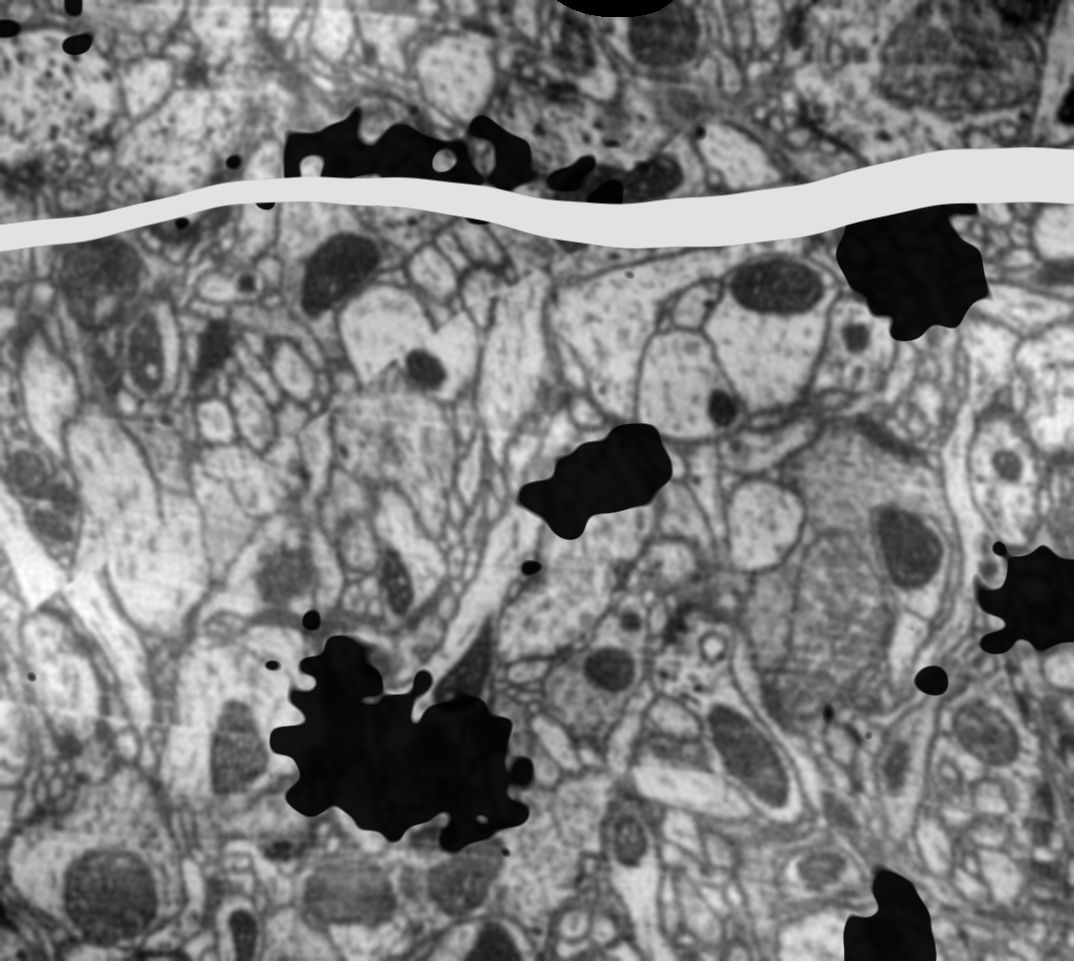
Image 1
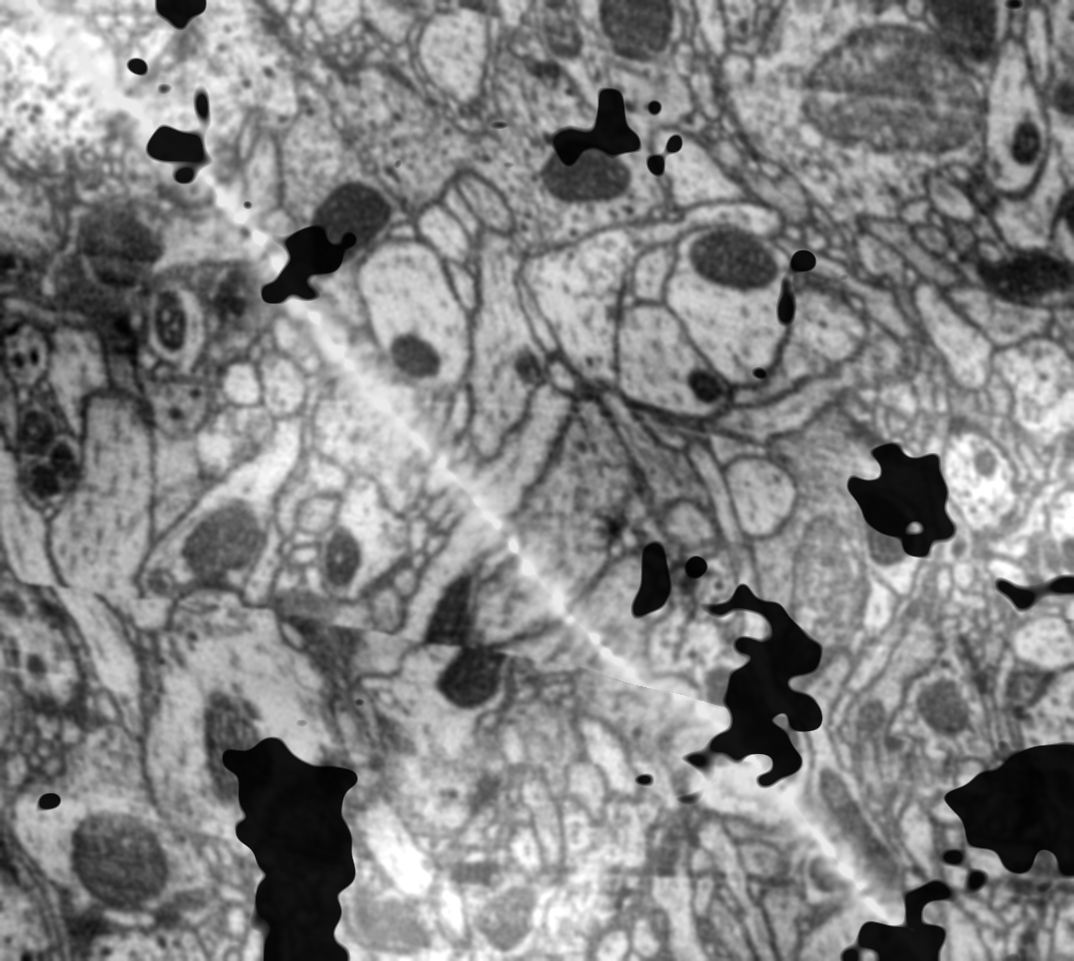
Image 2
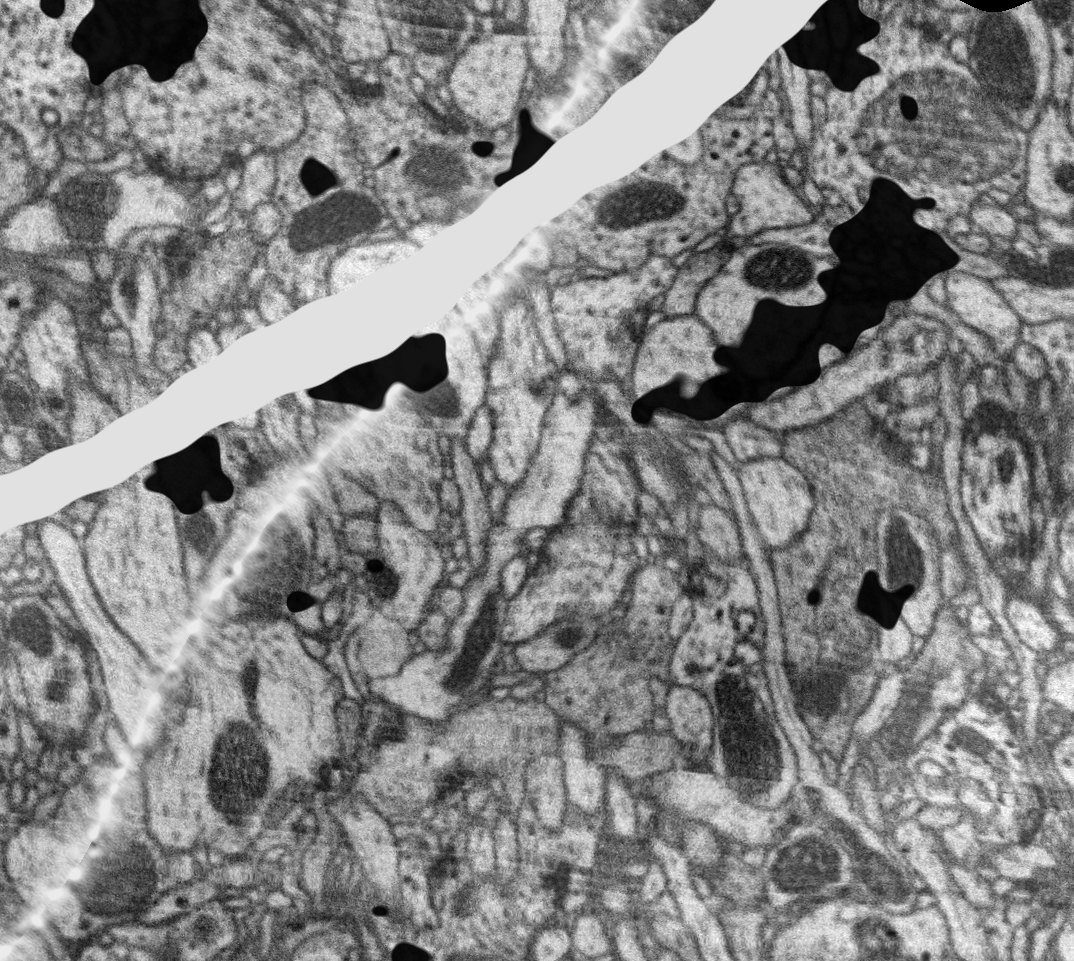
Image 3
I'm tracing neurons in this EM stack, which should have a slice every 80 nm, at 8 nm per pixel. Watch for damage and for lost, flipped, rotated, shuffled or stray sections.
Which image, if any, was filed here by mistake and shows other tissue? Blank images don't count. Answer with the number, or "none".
none

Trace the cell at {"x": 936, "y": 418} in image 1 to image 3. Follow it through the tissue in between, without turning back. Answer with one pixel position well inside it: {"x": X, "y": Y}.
{"x": 912, "y": 389}

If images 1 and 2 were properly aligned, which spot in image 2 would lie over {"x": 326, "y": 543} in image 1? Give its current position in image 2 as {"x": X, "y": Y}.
{"x": 273, "y": 509}

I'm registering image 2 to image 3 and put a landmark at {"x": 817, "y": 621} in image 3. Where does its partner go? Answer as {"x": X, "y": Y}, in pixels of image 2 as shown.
{"x": 800, "y": 594}

